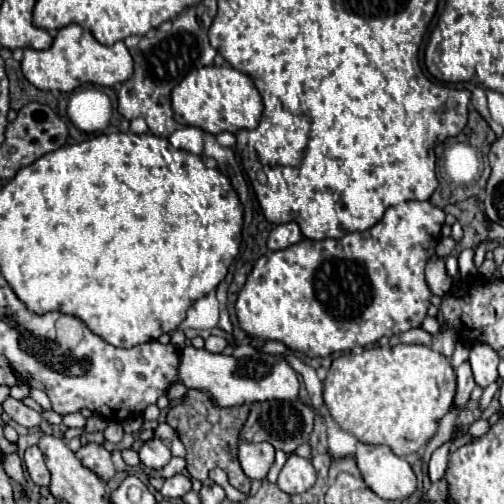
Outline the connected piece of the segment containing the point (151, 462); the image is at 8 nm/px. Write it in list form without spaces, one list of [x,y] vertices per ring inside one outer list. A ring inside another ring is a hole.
[[[151,439],[145,441],[143,447],[139,449],[139,459],[149,469],[163,469],[171,459],[171,451],[161,439]]]

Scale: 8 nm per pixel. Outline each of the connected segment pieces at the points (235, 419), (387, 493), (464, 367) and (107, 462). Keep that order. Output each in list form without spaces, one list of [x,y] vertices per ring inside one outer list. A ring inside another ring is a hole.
[[[189,389],[183,401],[175,407],[169,409],[167,413],[167,423],[177,431],[181,443],[187,449],[187,471],[193,479],[205,481],[209,471],[213,467],[221,467],[229,475],[229,483],[239,489],[241,493],[249,493],[249,477],[243,473],[239,461],[237,461],[237,443],[239,443],[239,431],[249,415],[249,407],[231,407],[221,411],[219,407],[213,407],[209,395],[197,389]]]
[[[357,443],[355,463],[365,485],[381,499],[407,499],[417,489],[417,477],[411,465],[397,457],[387,445]]]
[[[469,361],[461,363],[461,365],[455,369],[455,375],[457,375],[455,405],[457,405],[457,407],[465,407],[467,401],[469,401],[469,395],[471,395],[473,387],[475,387],[475,379],[473,379],[473,371],[471,371]]]
[[[87,443],[77,451],[77,459],[83,463],[83,467],[91,469],[99,479],[105,483],[115,475],[115,467],[111,461],[111,453],[103,445]]]

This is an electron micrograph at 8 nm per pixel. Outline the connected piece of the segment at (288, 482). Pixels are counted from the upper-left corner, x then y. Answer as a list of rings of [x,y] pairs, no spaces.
[[[293,453],[283,465],[277,485],[283,493],[295,495],[295,493],[305,493],[307,489],[311,489],[315,485],[315,479],[317,475],[311,461]]]

